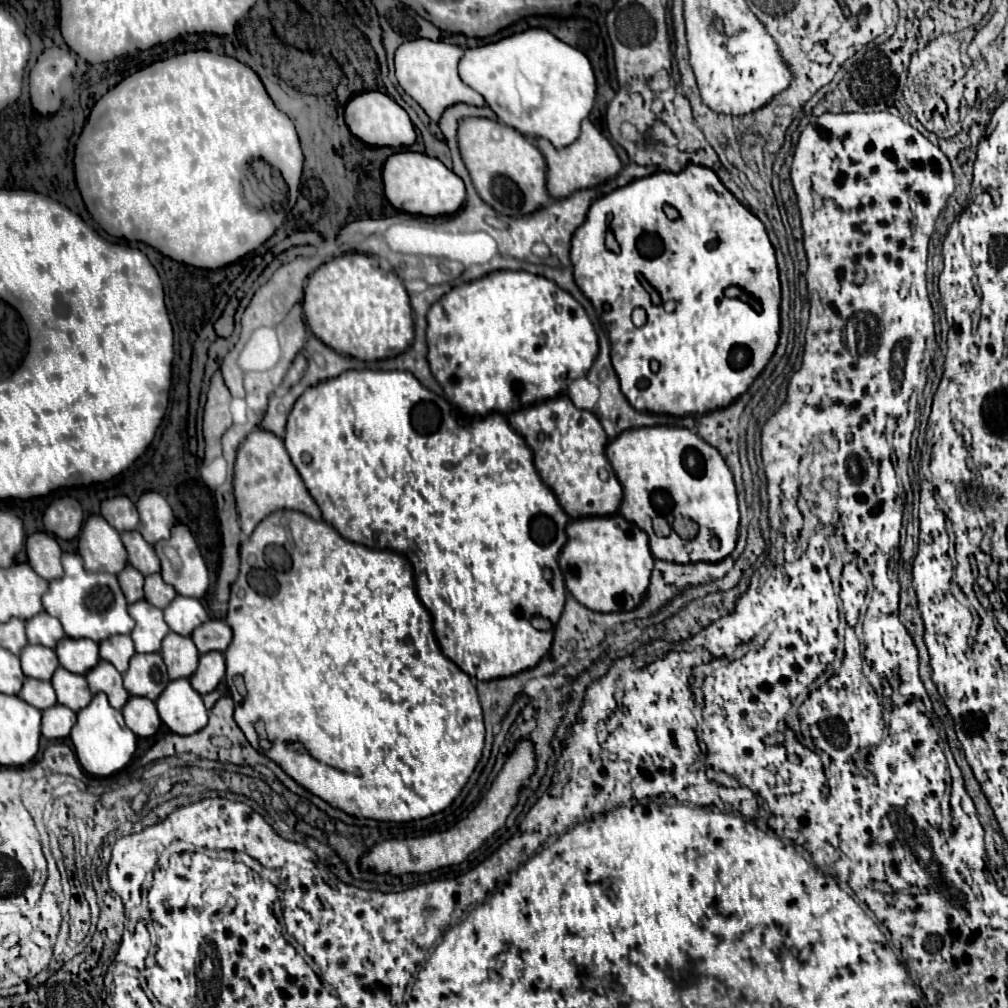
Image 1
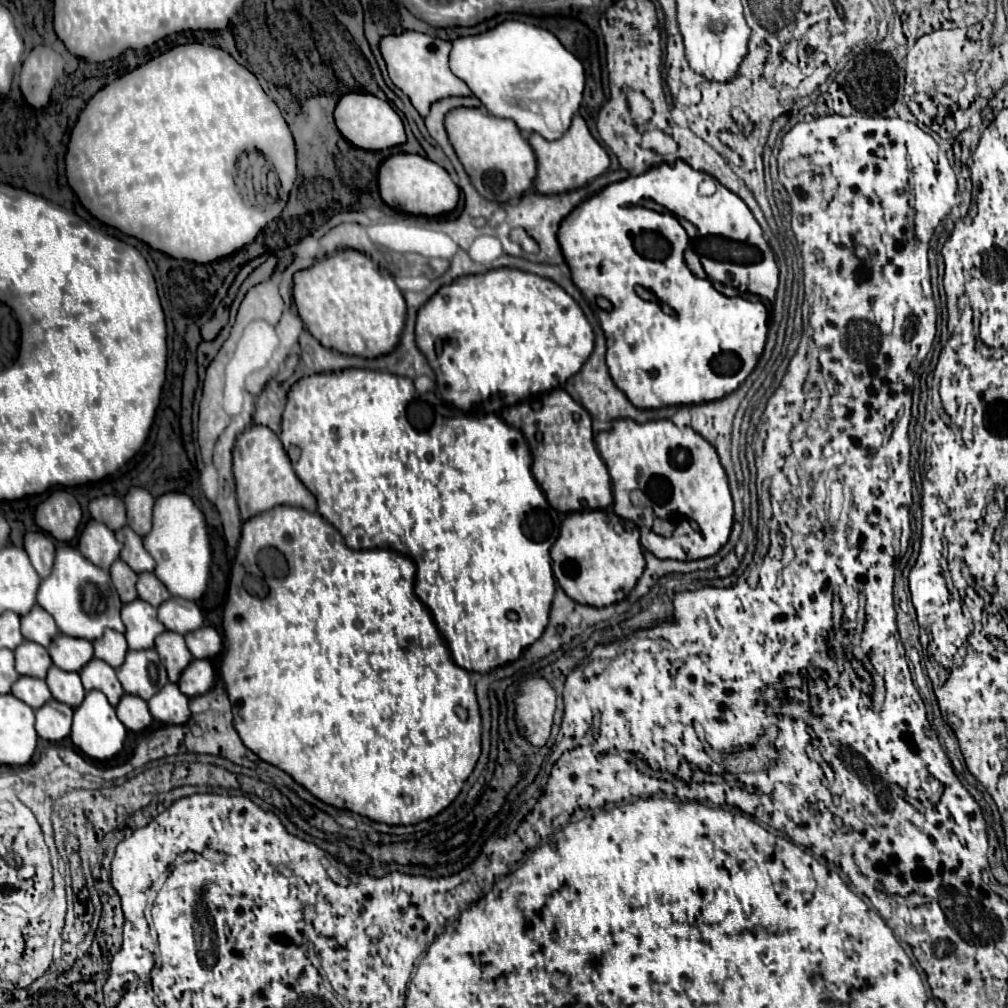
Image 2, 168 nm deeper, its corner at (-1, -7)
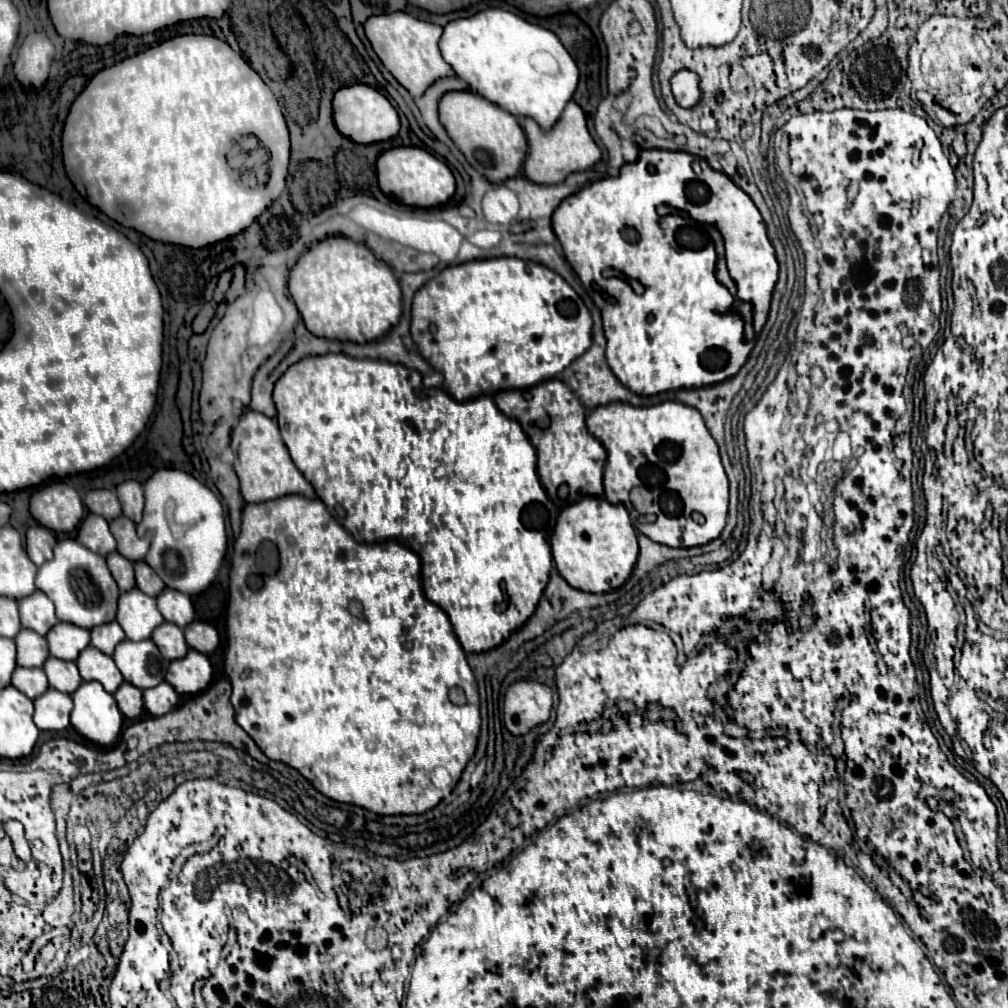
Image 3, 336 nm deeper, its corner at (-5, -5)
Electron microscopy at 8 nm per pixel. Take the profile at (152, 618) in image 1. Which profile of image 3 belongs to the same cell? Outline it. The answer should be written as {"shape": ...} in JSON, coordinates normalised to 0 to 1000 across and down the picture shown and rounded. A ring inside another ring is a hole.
{"shape":[[[136,582],[118,590],[116,618],[130,636],[148,634],[152,624],[162,618],[162,610],[156,604],[152,592],[144,590]]]}

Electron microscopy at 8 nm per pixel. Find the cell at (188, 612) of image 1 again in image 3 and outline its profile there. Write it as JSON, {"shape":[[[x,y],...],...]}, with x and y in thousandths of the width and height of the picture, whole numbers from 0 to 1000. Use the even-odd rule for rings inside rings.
{"shape":[[[164,584],[156,592],[156,602],[164,616],[176,620],[176,622],[186,622],[193,614],[193,604],[188,594],[188,590],[178,588],[174,584]]]}

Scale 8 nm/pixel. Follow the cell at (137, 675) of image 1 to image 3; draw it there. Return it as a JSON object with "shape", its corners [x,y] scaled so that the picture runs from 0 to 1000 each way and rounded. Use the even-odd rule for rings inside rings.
{"shape":[[[120,636],[114,642],[112,654],[126,678],[138,684],[150,684],[164,676],[168,656],[158,648],[156,640],[146,636]]]}

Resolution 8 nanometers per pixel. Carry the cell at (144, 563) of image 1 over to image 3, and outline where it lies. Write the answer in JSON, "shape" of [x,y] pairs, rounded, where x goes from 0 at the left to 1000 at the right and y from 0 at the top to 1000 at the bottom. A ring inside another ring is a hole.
{"shape":[[[120,511],[114,517],[110,517],[108,521],[110,521],[112,533],[116,535],[116,547],[132,559],[144,557],[144,551],[148,547],[148,537],[136,533],[134,519]]]}

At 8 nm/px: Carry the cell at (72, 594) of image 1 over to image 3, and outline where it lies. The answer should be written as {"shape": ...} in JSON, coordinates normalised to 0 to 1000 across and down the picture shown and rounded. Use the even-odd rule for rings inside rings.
{"shape":[[[63,535],[53,545],[55,553],[45,557],[35,574],[35,582],[43,586],[57,604],[57,614],[64,618],[78,620],[82,624],[92,624],[114,616],[116,612],[116,594],[118,582],[104,559],[104,553],[90,549],[86,543],[78,541],[74,535]]]}

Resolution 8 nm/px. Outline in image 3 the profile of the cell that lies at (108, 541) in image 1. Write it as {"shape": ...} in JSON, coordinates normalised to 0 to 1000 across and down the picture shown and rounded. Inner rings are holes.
{"shape":[[[88,509],[82,519],[78,521],[78,529],[76,529],[78,539],[82,539],[86,545],[90,545],[92,549],[98,549],[102,553],[106,553],[108,549],[116,547],[116,537],[108,527],[108,519],[98,513]]]}

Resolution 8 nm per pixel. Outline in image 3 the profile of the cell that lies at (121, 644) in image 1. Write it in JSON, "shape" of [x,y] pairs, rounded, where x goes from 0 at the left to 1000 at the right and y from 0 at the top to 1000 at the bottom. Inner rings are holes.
{"shape":[[[112,616],[110,620],[98,620],[90,624],[90,640],[96,642],[104,650],[112,650],[114,642],[120,636],[124,636],[124,628],[116,616]]]}

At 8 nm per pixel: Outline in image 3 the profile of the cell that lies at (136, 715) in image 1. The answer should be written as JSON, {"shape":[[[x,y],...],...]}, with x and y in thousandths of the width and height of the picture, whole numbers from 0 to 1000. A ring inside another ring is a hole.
{"shape":[[[122,678],[116,688],[114,688],[114,695],[118,699],[118,705],[128,711],[128,713],[136,713],[140,711],[144,699],[142,699],[142,686],[132,682],[130,678]]]}

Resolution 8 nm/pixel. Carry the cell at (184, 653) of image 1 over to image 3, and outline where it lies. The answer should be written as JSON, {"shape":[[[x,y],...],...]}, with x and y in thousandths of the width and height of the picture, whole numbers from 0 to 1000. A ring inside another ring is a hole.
{"shape":[[[170,618],[158,620],[154,624],[154,628],[150,630],[150,634],[154,636],[154,640],[158,640],[158,646],[162,648],[162,652],[166,656],[182,654],[186,650],[186,646],[188,646],[182,626],[176,620],[170,620]]]}

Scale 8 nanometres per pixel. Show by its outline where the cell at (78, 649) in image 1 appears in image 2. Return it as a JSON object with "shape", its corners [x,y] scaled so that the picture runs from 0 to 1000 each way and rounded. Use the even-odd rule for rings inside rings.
{"shape":[[[57,628],[55,634],[51,636],[49,650],[59,664],[78,666],[86,656],[92,654],[92,640],[86,634],[76,634]]]}

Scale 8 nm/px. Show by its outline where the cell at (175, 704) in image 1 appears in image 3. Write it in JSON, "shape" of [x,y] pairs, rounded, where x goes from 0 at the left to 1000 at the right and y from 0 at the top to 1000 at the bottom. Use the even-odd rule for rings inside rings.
{"shape":[[[162,678],[162,680],[156,680],[154,684],[144,684],[142,695],[144,695],[146,705],[158,711],[178,699],[178,688],[168,678]]]}

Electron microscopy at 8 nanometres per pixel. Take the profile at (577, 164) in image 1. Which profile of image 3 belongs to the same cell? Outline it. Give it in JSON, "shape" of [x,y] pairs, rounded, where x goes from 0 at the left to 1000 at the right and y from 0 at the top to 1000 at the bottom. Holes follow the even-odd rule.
{"shape":[[[566,100],[563,104],[557,118],[553,120],[553,124],[545,132],[539,132],[535,128],[535,124],[525,116],[519,118],[519,128],[521,128],[523,140],[525,140],[525,152],[523,152],[519,170],[521,170],[521,176],[529,182],[553,184],[553,182],[559,182],[563,178],[563,174],[580,170],[596,160],[596,148],[592,146],[592,142],[584,134],[580,112],[570,100]]]}

